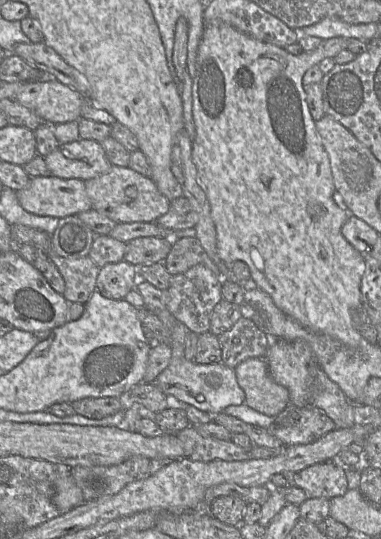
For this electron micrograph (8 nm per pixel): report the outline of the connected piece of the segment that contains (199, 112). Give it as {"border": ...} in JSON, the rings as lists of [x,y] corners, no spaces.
{"border":[[[224,23],[205,25],[198,46],[192,87],[192,114],[195,126],[192,159],[196,166],[198,181],[211,206],[211,215],[217,234],[217,252],[220,259],[226,265],[232,265],[237,260],[245,262],[257,287],[268,293],[279,309],[303,326],[315,332],[327,334],[349,347],[357,347],[363,337],[352,324],[351,310],[362,305],[360,285],[365,270],[365,260],[341,233],[342,226],[351,214],[343,207],[343,198],[335,189],[330,159],[316,131],[316,121],[309,111],[303,85],[305,72],[323,59],[334,58],[338,53],[346,50],[347,39],[345,37],[323,39],[316,49],[293,55],[283,47],[256,40]]]}

